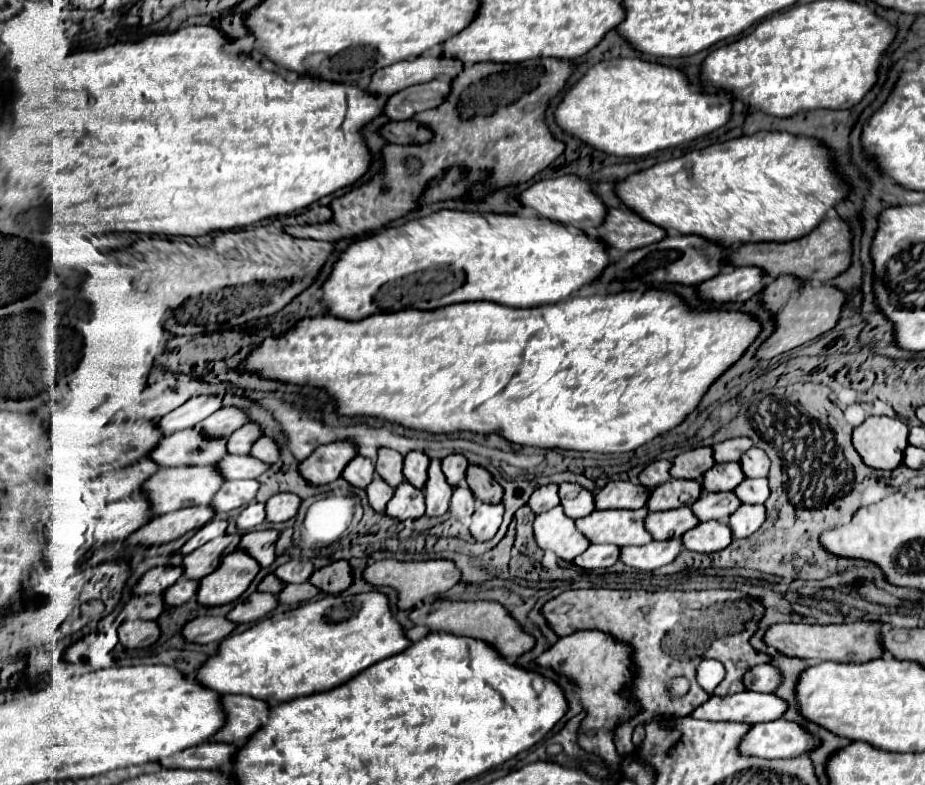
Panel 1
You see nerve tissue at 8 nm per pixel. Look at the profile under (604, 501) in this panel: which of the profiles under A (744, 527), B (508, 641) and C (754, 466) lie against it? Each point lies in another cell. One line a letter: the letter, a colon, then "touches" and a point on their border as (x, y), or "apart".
A: apart
B: apart
C: apart

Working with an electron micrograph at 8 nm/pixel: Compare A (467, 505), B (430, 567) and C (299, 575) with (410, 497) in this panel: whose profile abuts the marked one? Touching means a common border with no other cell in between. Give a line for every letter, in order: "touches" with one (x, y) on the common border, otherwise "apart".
A: apart
B: apart
C: apart

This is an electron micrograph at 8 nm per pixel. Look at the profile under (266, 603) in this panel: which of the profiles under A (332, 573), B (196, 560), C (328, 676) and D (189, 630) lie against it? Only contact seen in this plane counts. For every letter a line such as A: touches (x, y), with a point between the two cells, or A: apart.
A: apart
B: apart
C: touches (260, 619)
D: touches (231, 620)

